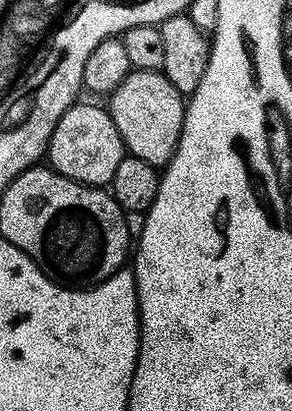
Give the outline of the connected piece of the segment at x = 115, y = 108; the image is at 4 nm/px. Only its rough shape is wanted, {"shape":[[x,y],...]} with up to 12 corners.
{"shape":[[132,69],[106,109],[125,151],[163,168],[185,105],[161,71]]}

